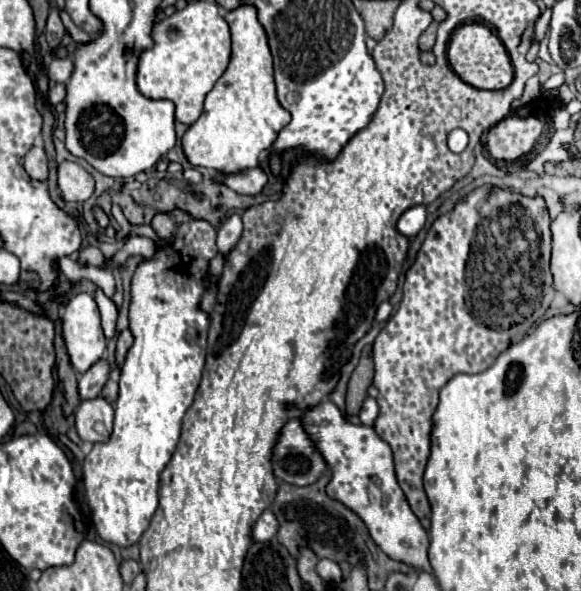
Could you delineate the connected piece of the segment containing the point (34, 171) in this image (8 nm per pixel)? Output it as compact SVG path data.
M41 145L31 147L31 151L25 155L25 171L39 181L47 179L47 155Z

